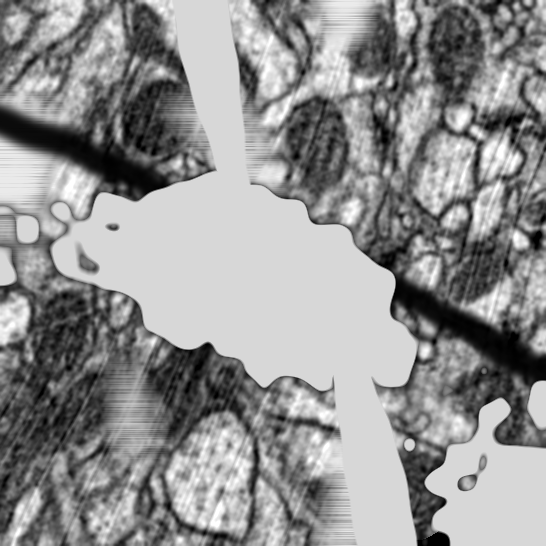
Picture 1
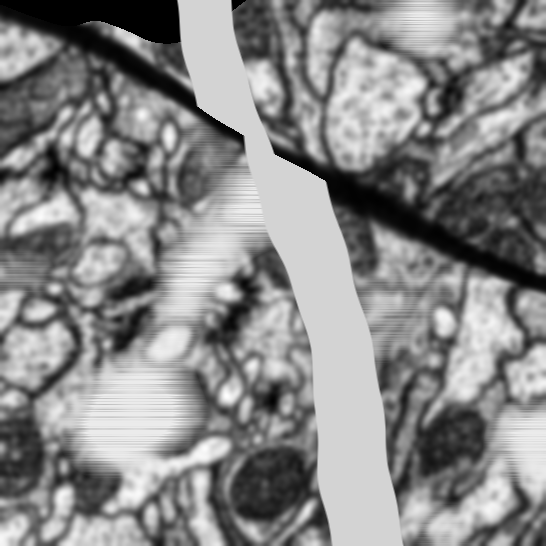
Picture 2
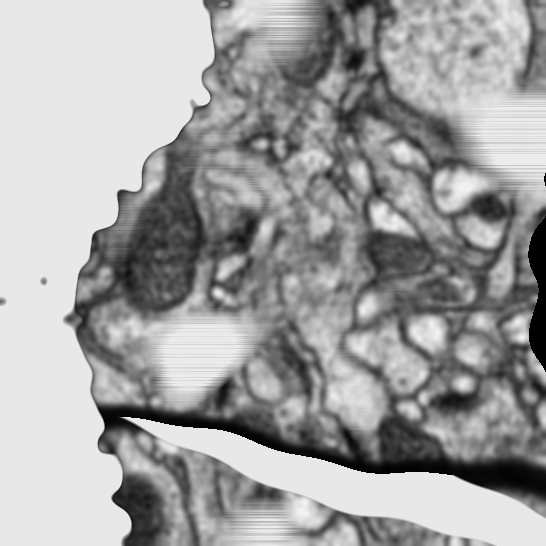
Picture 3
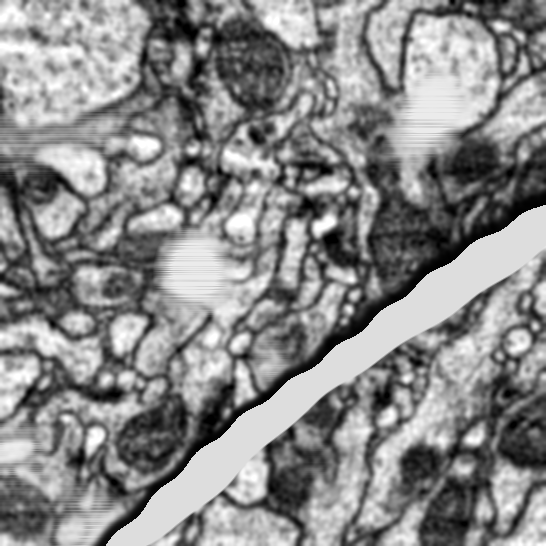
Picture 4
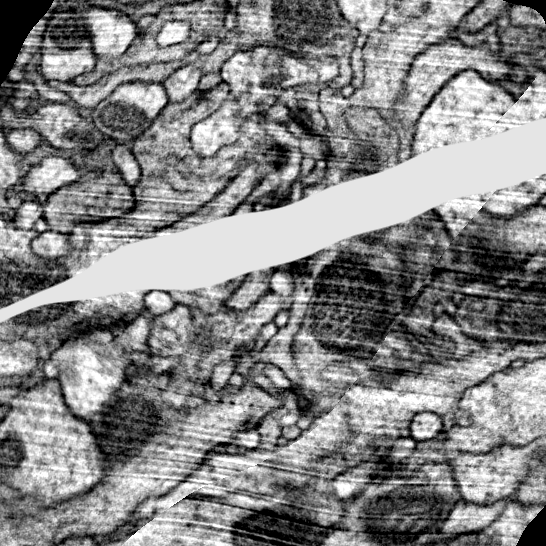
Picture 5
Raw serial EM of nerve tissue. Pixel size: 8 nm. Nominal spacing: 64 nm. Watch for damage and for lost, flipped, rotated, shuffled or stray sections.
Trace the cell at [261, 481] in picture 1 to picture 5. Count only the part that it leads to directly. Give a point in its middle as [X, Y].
[429, 70]

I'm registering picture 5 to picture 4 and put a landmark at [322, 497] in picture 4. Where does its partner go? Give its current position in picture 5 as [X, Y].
[144, 461]

